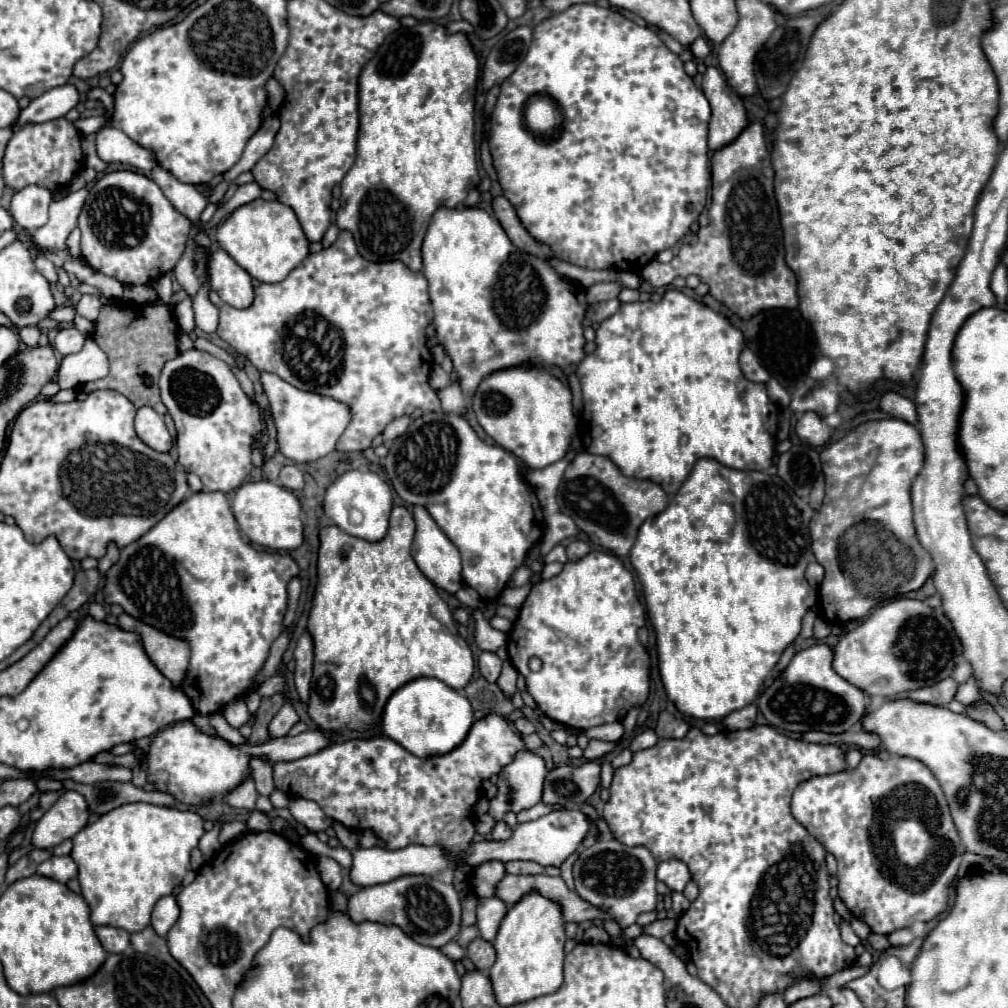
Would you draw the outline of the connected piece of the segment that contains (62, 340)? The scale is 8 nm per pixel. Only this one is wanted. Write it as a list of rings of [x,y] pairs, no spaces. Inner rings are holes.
[[[62,329],[56,333],[54,349],[62,355],[78,353],[84,347],[84,341],[86,341],[86,337],[78,329]]]

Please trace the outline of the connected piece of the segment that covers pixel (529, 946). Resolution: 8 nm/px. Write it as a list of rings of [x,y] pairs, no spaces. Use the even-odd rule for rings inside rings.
[[[526,895],[522,903],[516,903],[502,919],[494,939],[496,963],[490,967],[488,977],[492,981],[496,1003],[500,1007],[512,1007],[554,993],[562,985],[564,941],[564,919],[558,915],[558,907],[554,907],[550,899],[542,899],[542,895]]]

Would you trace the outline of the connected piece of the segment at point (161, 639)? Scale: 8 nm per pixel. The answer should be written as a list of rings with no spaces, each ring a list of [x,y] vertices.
[[[126,613],[118,617],[116,625],[122,631],[134,631],[140,637],[142,647],[148,659],[154,663],[154,667],[168,681],[172,681],[172,685],[180,685],[190,657],[190,649],[186,647],[186,641],[162,635],[160,631],[154,631],[154,627],[146,627],[146,623],[138,623],[138,619],[130,619],[130,615]]]

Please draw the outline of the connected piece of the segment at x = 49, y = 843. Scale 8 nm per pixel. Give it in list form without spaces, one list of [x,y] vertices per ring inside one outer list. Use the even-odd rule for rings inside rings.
[[[64,791],[42,815],[32,833],[36,849],[52,849],[64,839],[72,839],[88,823],[88,807],[78,791]]]

